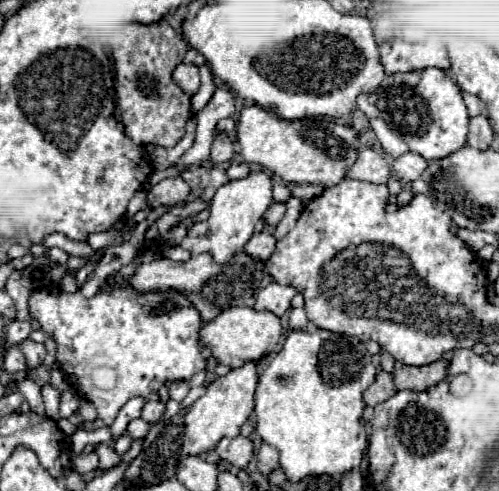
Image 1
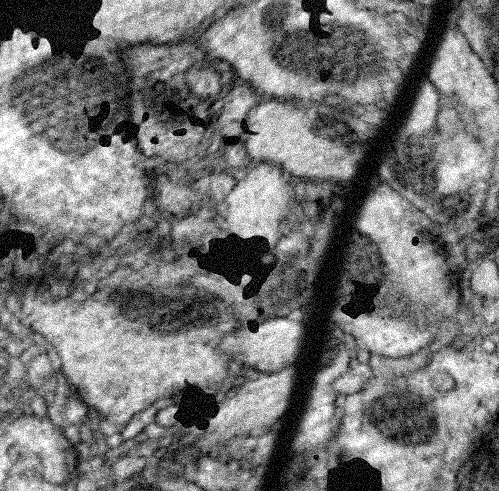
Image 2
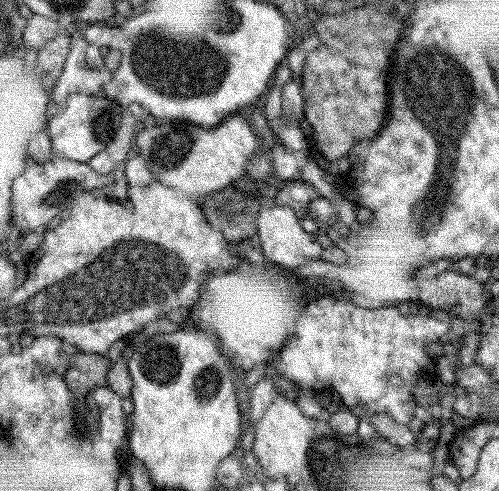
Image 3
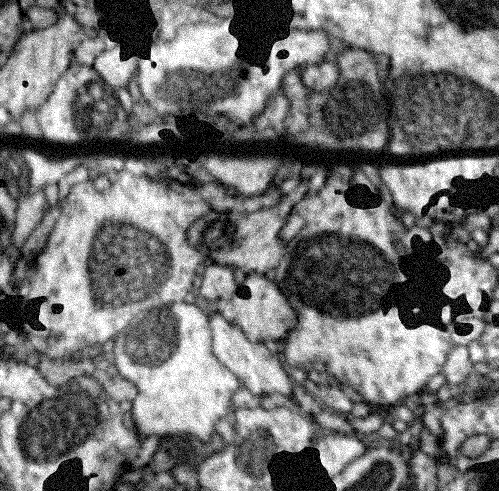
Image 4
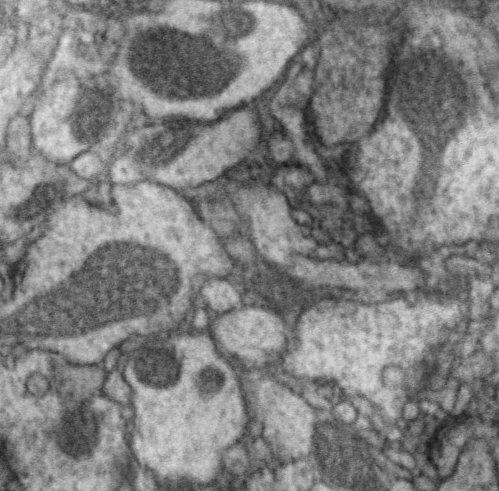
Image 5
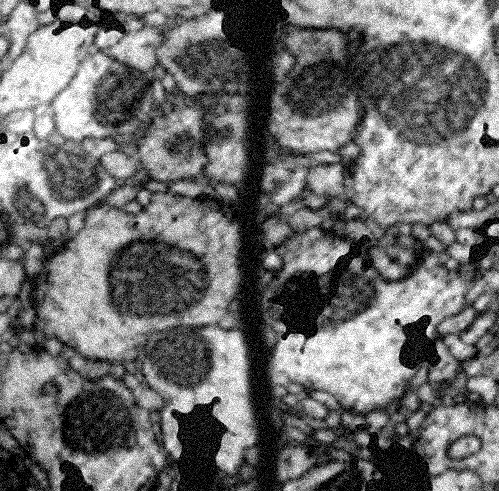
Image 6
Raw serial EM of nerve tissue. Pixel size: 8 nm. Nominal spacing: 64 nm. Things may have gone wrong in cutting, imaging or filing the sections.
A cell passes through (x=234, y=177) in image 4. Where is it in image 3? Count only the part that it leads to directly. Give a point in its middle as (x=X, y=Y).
(x=290, y=247)

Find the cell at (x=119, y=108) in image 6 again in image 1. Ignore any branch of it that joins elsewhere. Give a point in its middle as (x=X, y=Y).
(x=425, y=109)

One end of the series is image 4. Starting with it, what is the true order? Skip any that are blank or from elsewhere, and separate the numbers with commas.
4, 6, 2, 1, 5, 3

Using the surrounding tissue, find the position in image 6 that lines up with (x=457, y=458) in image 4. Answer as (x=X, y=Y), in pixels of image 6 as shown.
(x=437, y=463)

